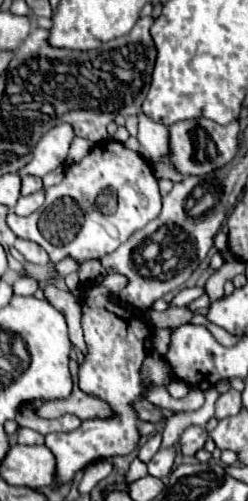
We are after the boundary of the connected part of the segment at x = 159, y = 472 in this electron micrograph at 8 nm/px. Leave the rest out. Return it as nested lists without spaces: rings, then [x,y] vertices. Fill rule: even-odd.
[[[165,447],[165,449],[159,449],[153,459],[149,461],[149,475],[153,477],[167,477],[169,471],[173,469],[173,461],[175,461],[175,455],[177,455],[177,449],[175,447]]]

